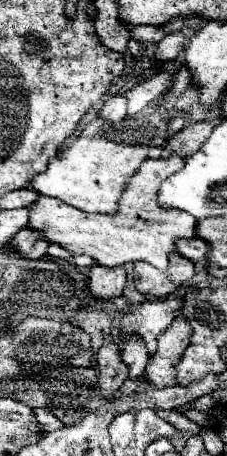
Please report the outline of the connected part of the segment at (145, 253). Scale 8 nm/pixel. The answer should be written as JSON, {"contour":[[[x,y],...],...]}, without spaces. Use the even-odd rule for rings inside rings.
{"contour":[[[172,154],[170,158],[142,162],[134,178],[130,178],[130,182],[126,184],[116,214],[86,214],[60,202],[58,198],[38,196],[36,202],[28,206],[30,224],[26,226],[38,230],[42,238],[46,238],[46,242],[58,244],[72,254],[88,254],[102,266],[118,266],[118,264],[144,260],[160,270],[166,270],[168,254],[174,252],[176,248],[174,242],[178,238],[188,240],[196,236],[196,220],[190,214],[180,210],[164,212],[156,204],[156,194],[160,184],[182,166],[184,160],[176,154]]]}

